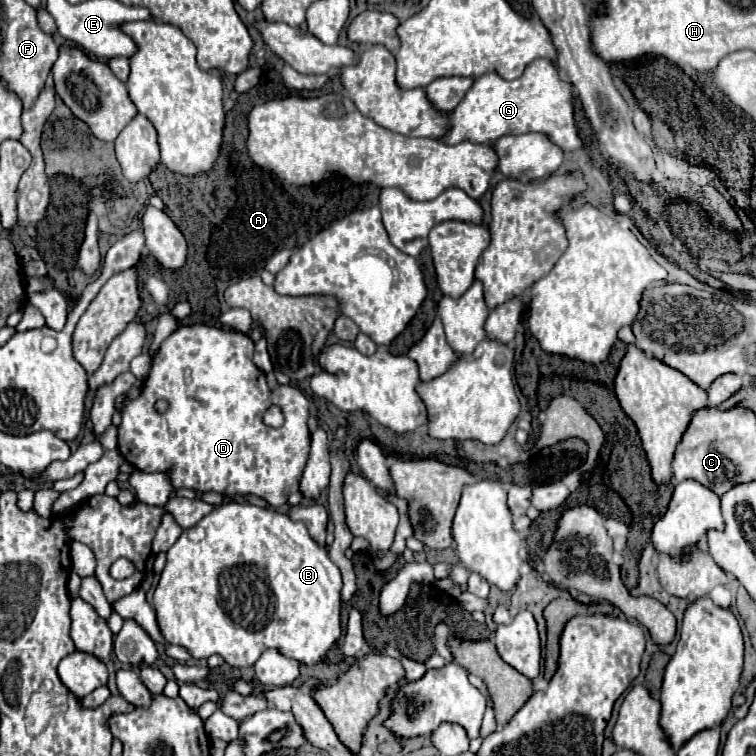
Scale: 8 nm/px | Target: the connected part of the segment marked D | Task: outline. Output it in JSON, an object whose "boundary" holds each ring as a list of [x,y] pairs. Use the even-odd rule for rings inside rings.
{"boundary":[[[196,324],[196,326],[180,326],[176,332],[172,332],[160,346],[158,356],[154,356],[150,374],[144,380],[142,386],[142,394],[136,400],[128,400],[122,406],[122,424],[118,426],[118,452],[122,454],[122,458],[126,462],[130,462],[136,470],[140,472],[164,472],[168,474],[170,482],[174,488],[190,488],[194,492],[216,492],[222,496],[242,496],[242,494],[254,494],[260,498],[266,498],[270,502],[270,506],[280,508],[288,502],[288,496],[292,492],[296,492],[300,488],[300,478],[302,478],[302,470],[306,468],[306,458],[310,454],[310,430],[308,430],[308,400],[306,396],[292,386],[278,386],[276,390],[270,390],[266,384],[266,376],[262,370],[258,370],[252,362],[252,352],[254,352],[254,342],[250,340],[248,334],[242,332],[234,332],[234,330],[222,330],[216,326],[204,326],[204,324]],[[156,400],[168,400],[168,410],[164,414],[158,414],[154,410]],[[270,406],[278,406],[284,412],[284,424],[280,428],[270,428],[262,422],[264,412]]]}

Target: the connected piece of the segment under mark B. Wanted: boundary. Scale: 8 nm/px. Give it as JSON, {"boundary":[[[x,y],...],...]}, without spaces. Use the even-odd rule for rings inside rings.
{"boundary":[[[228,502],[228,504],[220,504],[216,506],[206,518],[202,518],[196,527],[184,530],[182,536],[174,542],[174,546],[168,550],[168,560],[166,566],[162,570],[160,582],[154,590],[154,598],[152,598],[152,606],[156,610],[156,620],[160,626],[160,632],[164,636],[164,640],[168,644],[176,644],[182,646],[190,652],[192,658],[196,660],[206,660],[212,654],[218,654],[224,658],[226,664],[230,664],[232,668],[250,668],[256,664],[256,660],[270,648],[278,650],[280,654],[284,654],[286,658],[294,658],[300,664],[306,666],[314,666],[316,662],[320,662],[328,650],[334,646],[334,642],[340,638],[342,630],[340,630],[340,590],[342,590],[342,578],[340,578],[340,570],[338,566],[328,558],[326,548],[316,544],[304,522],[294,522],[290,520],[286,514],[276,512],[274,508],[260,508],[254,504],[240,504],[240,502]]]}

